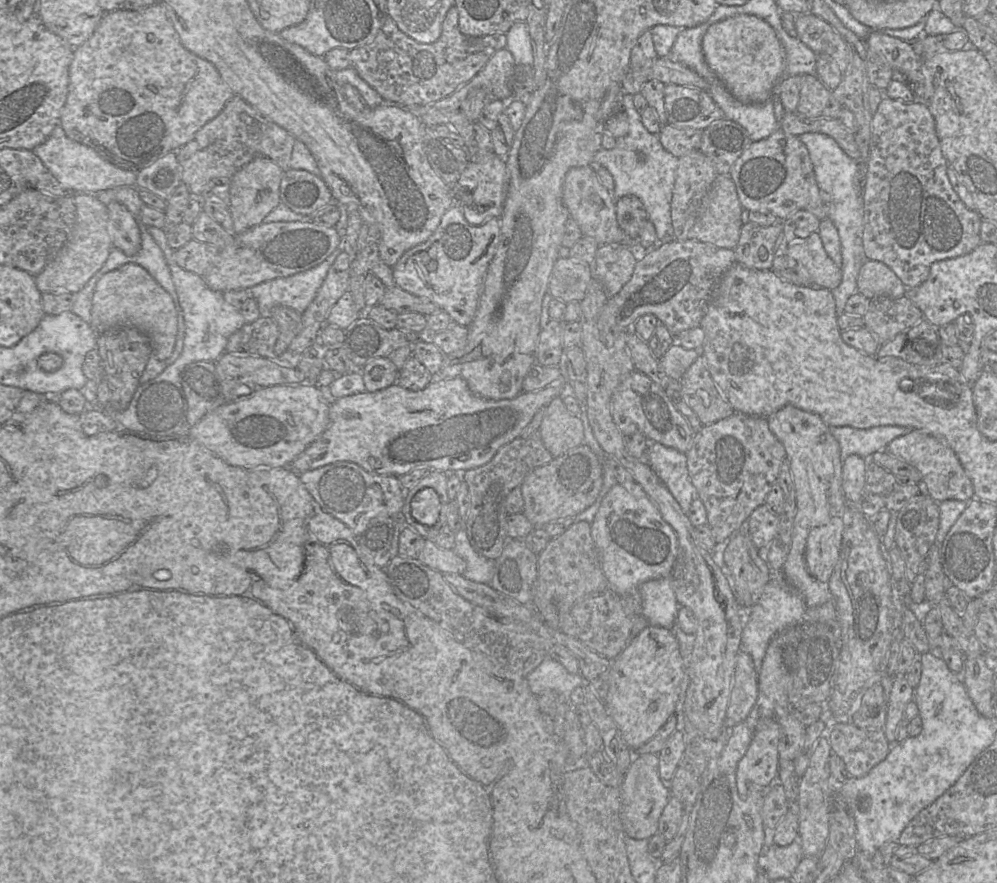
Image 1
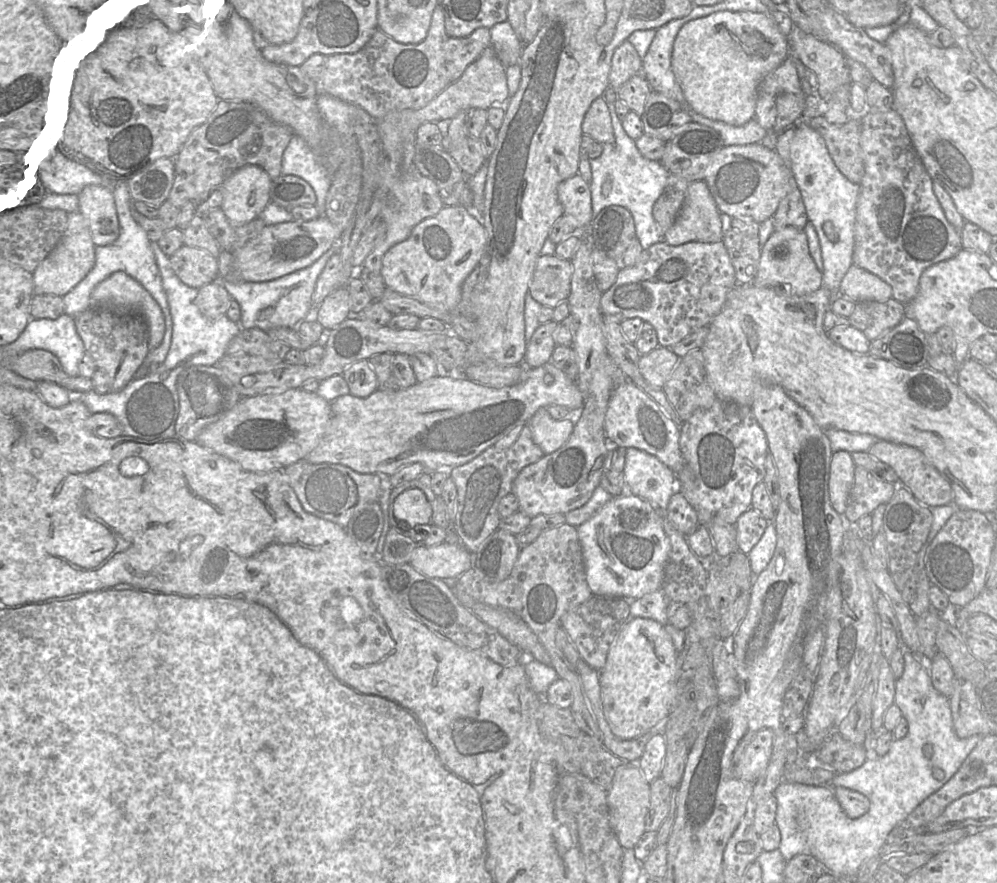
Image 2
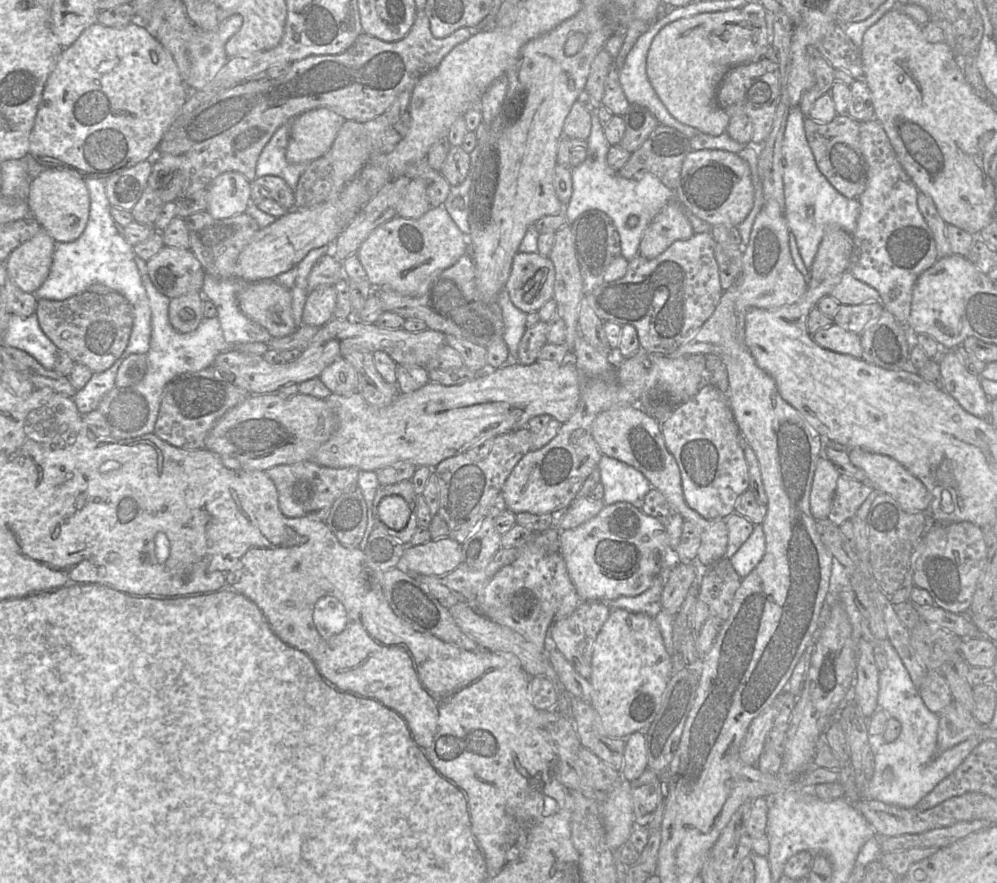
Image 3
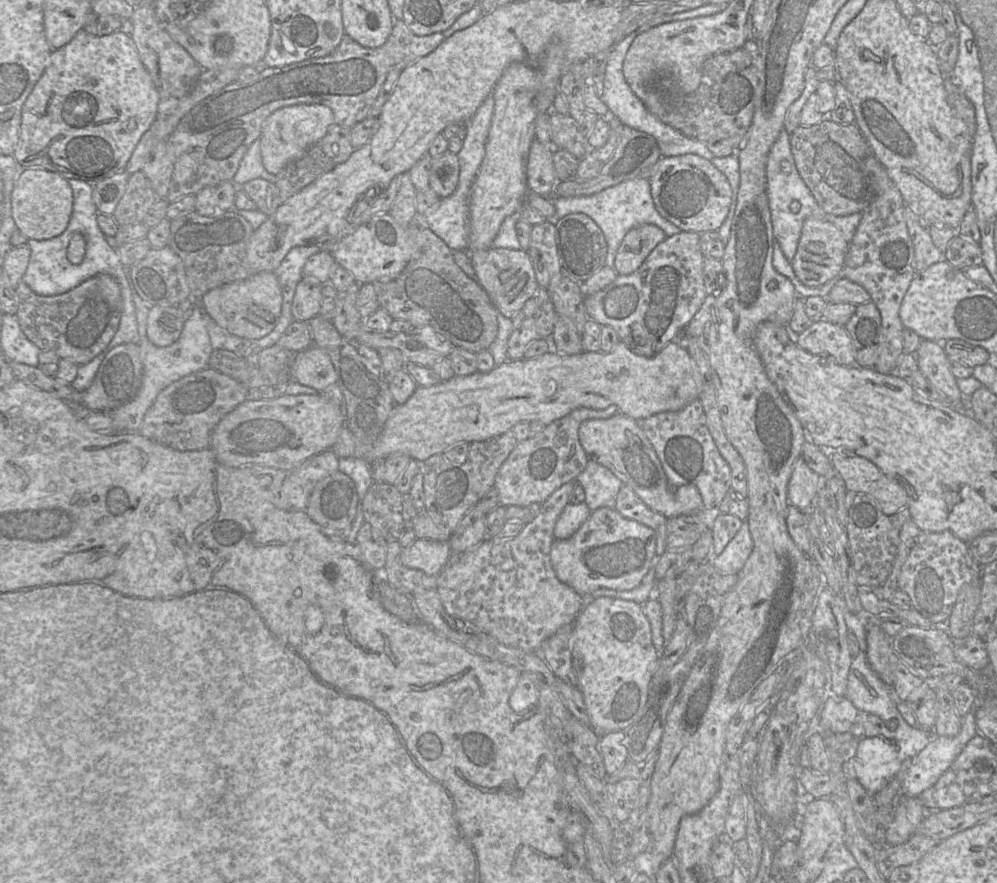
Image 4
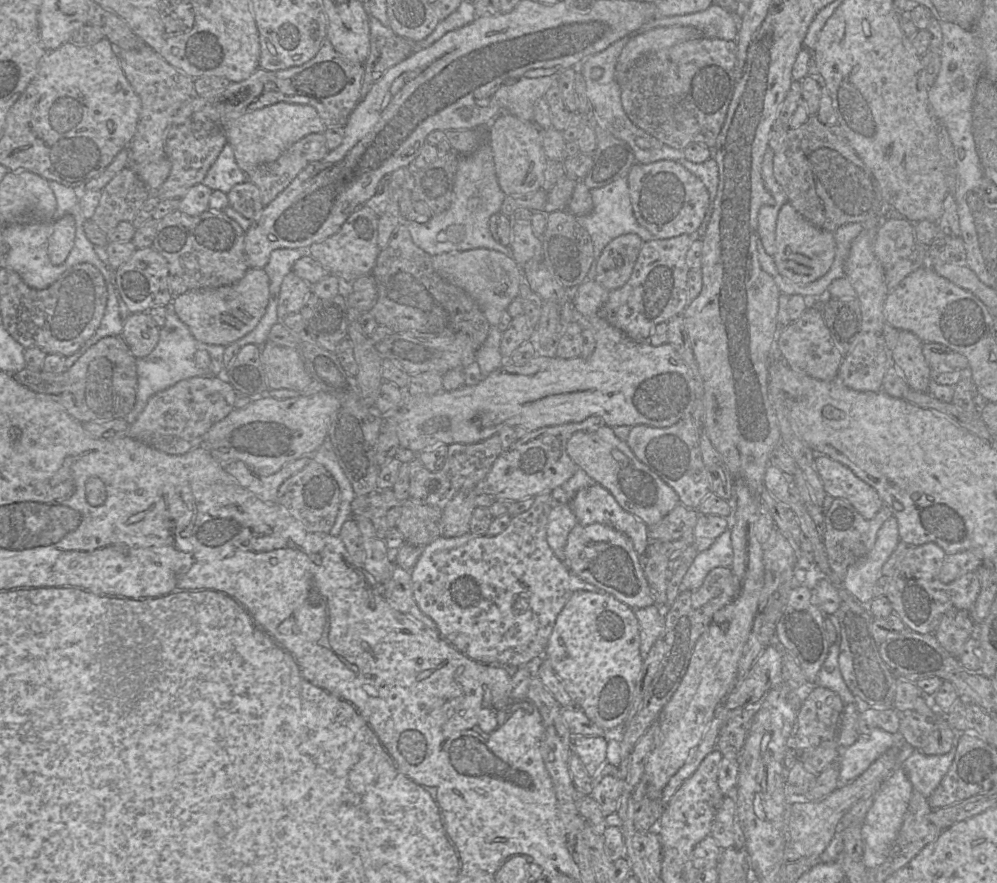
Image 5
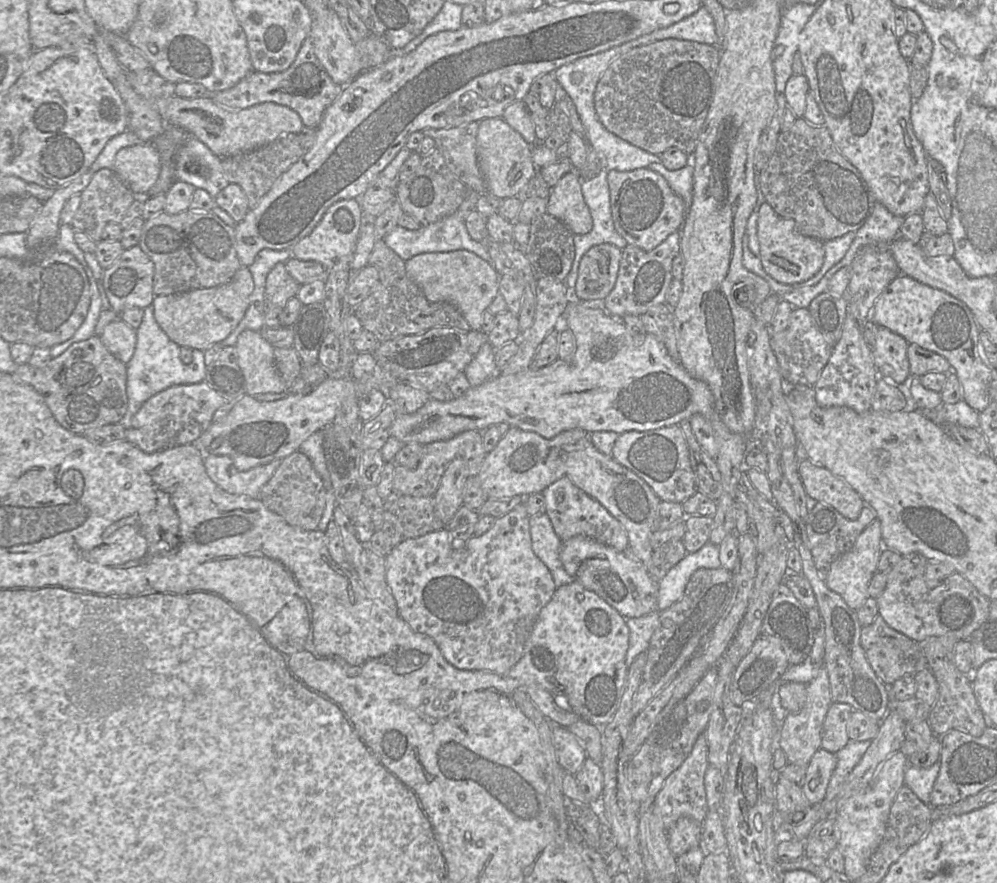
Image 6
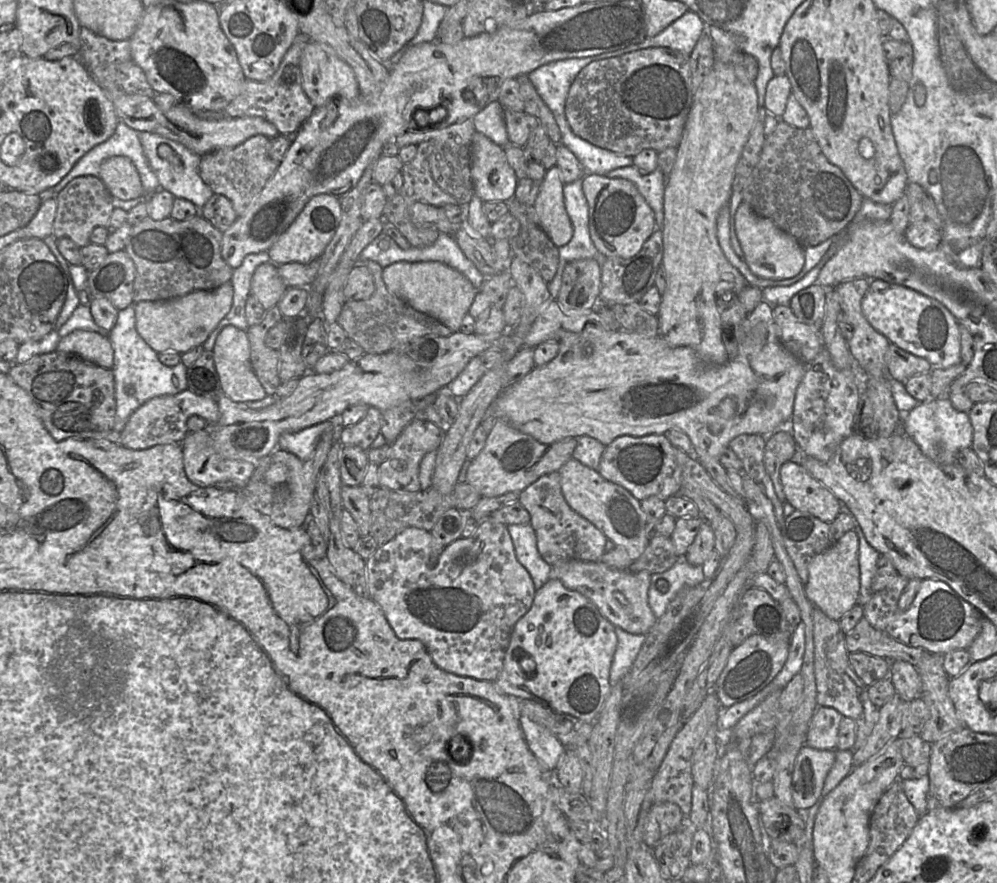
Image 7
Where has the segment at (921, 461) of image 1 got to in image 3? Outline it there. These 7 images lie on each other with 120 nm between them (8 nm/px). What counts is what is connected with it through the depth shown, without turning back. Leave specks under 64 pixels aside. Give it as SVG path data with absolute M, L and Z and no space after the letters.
M863 449L848 454L851 463L865 472L874 491L890 494L907 512L928 510L931 496L926 486L898 461Z

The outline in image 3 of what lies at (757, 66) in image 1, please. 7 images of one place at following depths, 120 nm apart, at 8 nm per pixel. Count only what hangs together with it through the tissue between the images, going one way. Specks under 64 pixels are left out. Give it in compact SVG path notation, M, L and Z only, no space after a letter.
M759 3L681 18L663 27L653 39L646 57L646 75L669 114L718 136L726 133L731 119L717 104L719 83L732 67L766 54L771 35L771 14Z

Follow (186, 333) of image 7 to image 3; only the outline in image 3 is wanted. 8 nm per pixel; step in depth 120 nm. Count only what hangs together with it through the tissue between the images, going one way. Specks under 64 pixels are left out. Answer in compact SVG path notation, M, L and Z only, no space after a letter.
M275 281L245 284L237 295L240 310L264 327L272 337L288 336L297 329L289 290Z

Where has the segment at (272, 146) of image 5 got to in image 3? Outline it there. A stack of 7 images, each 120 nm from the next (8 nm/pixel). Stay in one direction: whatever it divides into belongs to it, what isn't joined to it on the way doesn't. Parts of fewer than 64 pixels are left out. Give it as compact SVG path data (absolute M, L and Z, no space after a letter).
M328 108L305 111L290 121L286 159L290 163L311 162L331 148L345 118Z

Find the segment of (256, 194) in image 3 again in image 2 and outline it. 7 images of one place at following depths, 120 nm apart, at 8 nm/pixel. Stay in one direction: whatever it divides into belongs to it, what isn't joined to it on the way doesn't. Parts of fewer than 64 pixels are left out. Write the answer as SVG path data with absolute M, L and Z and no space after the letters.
M283 174L272 178L270 203L290 211L297 206L314 206L316 201L314 189L304 179Z

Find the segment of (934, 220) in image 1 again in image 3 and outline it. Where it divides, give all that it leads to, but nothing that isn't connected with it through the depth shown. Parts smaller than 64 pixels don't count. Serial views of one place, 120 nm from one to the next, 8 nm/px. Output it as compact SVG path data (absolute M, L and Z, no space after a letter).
M876 119L860 123L860 148L867 170L867 184L858 198L860 214L852 234L853 247L847 270L856 279L876 289L885 310L901 324L907 324L914 284L921 273L939 259L935 238L918 208L919 191L900 164L883 126Z

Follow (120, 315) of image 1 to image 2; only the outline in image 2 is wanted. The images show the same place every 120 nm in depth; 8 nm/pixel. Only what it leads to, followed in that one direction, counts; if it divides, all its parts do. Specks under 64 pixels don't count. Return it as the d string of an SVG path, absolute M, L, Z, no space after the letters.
M123 271L112 273L92 289L90 293L90 308L106 309L123 315L140 315L149 331L149 352L157 348L164 338L166 328L161 307L138 281Z

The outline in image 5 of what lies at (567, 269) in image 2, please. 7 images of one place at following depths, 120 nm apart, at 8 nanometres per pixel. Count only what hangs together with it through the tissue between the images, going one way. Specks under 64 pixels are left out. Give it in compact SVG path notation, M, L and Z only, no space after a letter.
M477 248L432 256L434 269L448 282L463 289L479 305L491 326L496 326L509 304L518 298L524 281L522 267L514 258L499 251Z

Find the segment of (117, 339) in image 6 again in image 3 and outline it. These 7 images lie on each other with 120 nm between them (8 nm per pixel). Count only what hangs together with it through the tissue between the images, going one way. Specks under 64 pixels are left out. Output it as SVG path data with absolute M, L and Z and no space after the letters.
M200 291L172 299L168 315L173 328L183 334L194 331L204 318L204 300Z

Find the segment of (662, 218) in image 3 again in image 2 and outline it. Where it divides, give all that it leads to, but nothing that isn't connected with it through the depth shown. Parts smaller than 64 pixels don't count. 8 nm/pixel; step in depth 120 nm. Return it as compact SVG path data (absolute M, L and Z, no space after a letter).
M702 181L690 183L683 206L674 224L663 234L663 240L669 245L679 246L688 242L718 243L722 242L727 222L733 218L722 216L707 184Z

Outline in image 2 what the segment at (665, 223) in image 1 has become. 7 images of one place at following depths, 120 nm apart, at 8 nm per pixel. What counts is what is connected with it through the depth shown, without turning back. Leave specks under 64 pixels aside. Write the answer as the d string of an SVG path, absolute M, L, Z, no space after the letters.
M615 102L609 106L615 140L613 143L602 143L602 154L589 159L592 178L588 183L591 190L593 216L608 206L623 206L627 208L634 219L636 238L644 250L663 240L663 232L653 217L653 206L664 191L669 172L659 162L642 156L635 140L624 131L621 118L615 112Z

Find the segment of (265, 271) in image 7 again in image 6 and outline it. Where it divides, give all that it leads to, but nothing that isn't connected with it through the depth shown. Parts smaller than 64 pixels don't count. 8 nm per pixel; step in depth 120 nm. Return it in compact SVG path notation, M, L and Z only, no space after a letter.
M277 263L268 273L265 282L265 300L276 307L283 308L290 299L296 297L300 284L289 274L284 263Z

